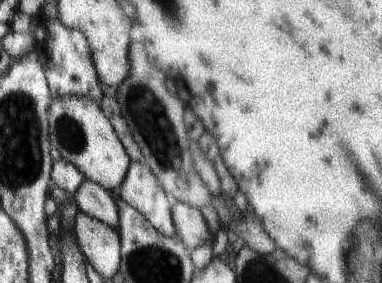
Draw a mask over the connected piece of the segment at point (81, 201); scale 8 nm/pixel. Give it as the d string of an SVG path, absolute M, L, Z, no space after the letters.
M86 180L78 193L74 195L74 199L82 212L119 229L121 215L116 196L103 185Z

